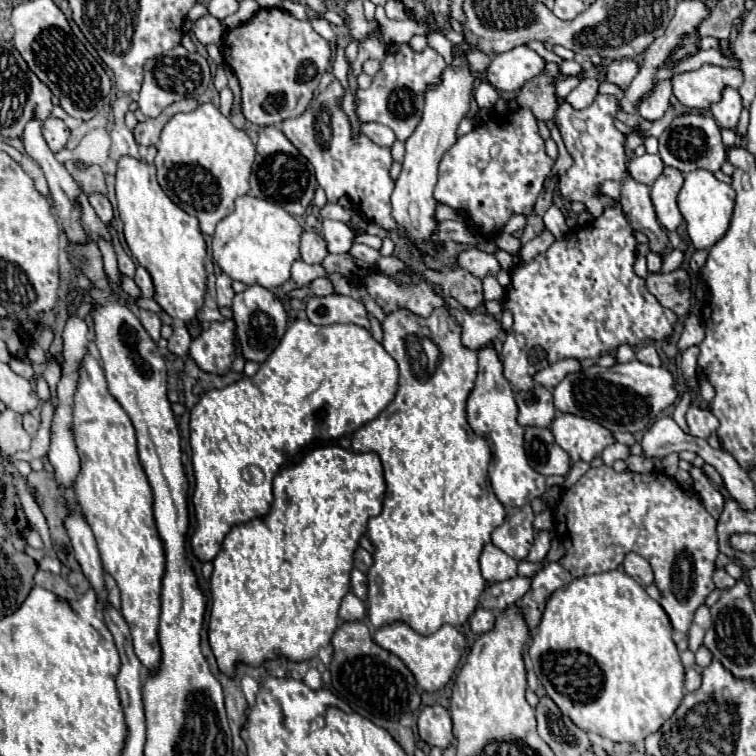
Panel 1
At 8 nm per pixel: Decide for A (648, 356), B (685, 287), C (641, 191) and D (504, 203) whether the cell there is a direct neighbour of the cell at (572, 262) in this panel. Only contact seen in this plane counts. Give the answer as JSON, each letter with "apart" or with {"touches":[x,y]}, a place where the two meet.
{"A":{"touches":[643,344]},"B":{"touches":[658,300]},"C":{"touches":[626,217]},"D":"apart"}

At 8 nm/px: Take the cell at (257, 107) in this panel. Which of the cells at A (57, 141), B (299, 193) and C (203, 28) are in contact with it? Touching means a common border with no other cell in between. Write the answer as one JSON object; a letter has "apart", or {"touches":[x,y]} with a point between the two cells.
{"A":"apart","B":{"touches":[269,125]},"C":{"touches":[223,38]}}

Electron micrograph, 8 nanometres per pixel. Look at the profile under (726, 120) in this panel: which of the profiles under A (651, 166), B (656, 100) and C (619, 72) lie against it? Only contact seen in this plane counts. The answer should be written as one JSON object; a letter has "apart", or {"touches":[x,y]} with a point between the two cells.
{"A":"apart","B":"apart","C":"apart"}

